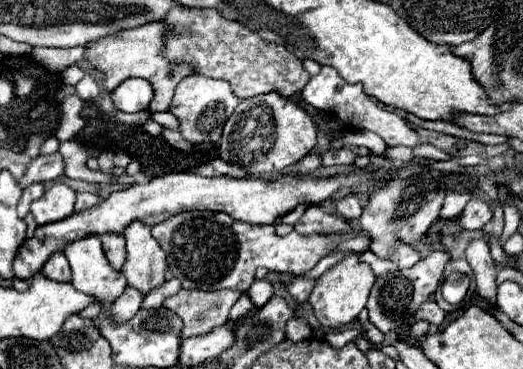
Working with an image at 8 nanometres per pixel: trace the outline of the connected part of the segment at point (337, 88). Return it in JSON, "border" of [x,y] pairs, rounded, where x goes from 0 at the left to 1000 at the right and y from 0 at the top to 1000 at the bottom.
{"border":[[[616,182],[608,192],[608,203],[593,209],[593,220],[585,225],[585,236],[577,241],[576,263],[585,279],[600,285],[604,295],[639,312],[642,322],[650,322],[662,339],[673,339],[677,350],[700,350],[711,355],[719,366],[727,366],[742,398],[757,398],[757,393],[776,393],[776,398],[792,398],[803,393],[807,382],[799,377],[795,355],[753,301],[730,295],[711,263],[704,263],[692,247],[692,230],[669,230],[662,225],[646,192],[639,182]]]}

